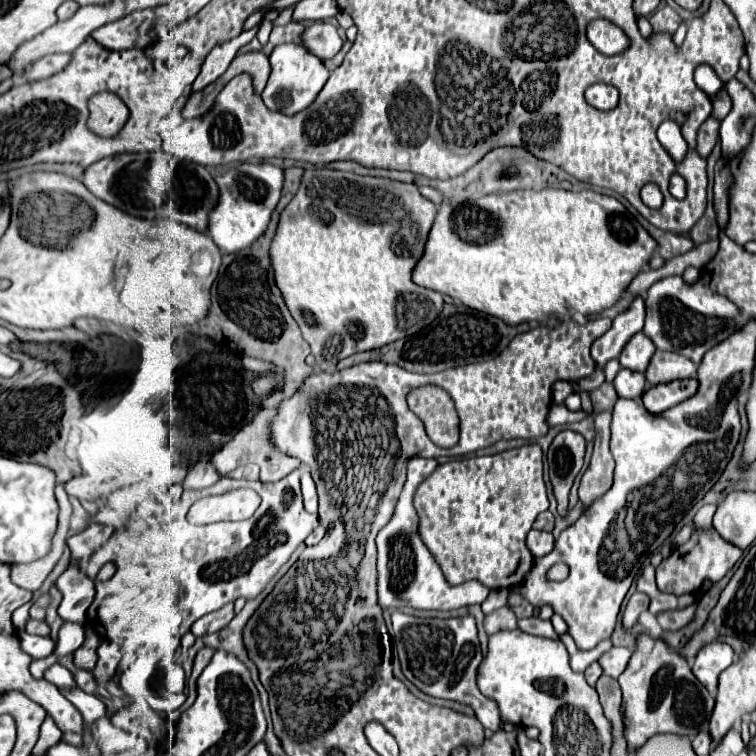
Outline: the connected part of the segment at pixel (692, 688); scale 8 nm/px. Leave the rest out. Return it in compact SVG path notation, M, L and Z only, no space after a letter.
M640 634L644 648L638 648L628 668L622 674L622 718L624 736L630 752L636 752L646 744L650 736L674 732L678 736L694 736L708 728L708 720L714 708L714 698L696 680L688 662L672 652L662 640L654 640L648 634Z

